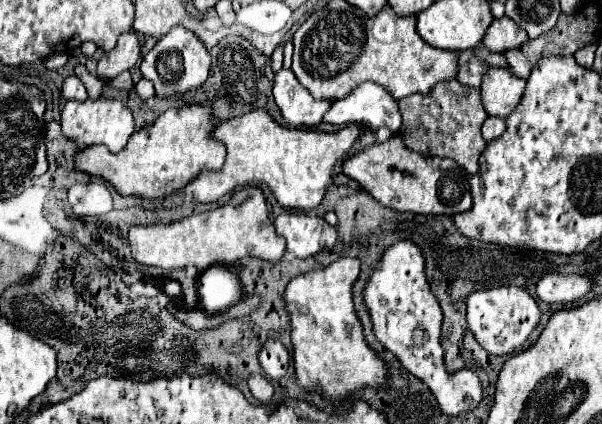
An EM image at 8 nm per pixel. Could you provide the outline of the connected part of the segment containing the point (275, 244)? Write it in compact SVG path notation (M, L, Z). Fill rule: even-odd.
M243 187L231 197L231 203L191 215L183 221L169 225L131 227L129 245L137 263L161 269L185 269L187 265L193 265L197 271L205 271L211 265L233 265L245 257L277 263L285 255L283 237L275 233L265 195L259 187Z

